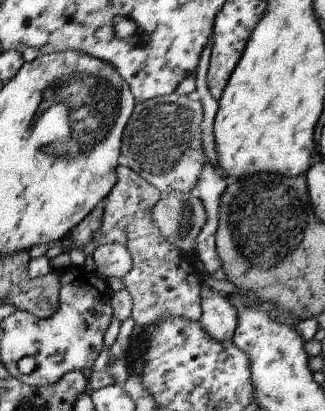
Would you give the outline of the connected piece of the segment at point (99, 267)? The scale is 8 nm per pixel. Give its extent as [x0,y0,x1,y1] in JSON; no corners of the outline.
[94,243,133,278]

